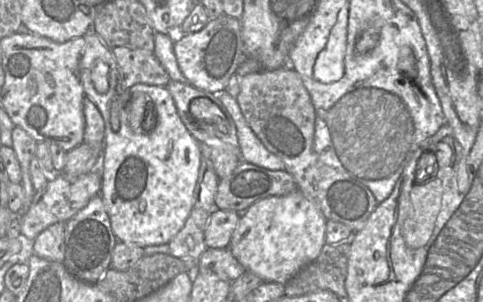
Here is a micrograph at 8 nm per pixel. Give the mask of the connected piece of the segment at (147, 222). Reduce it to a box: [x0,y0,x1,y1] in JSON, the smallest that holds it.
[79,30,203,247]

